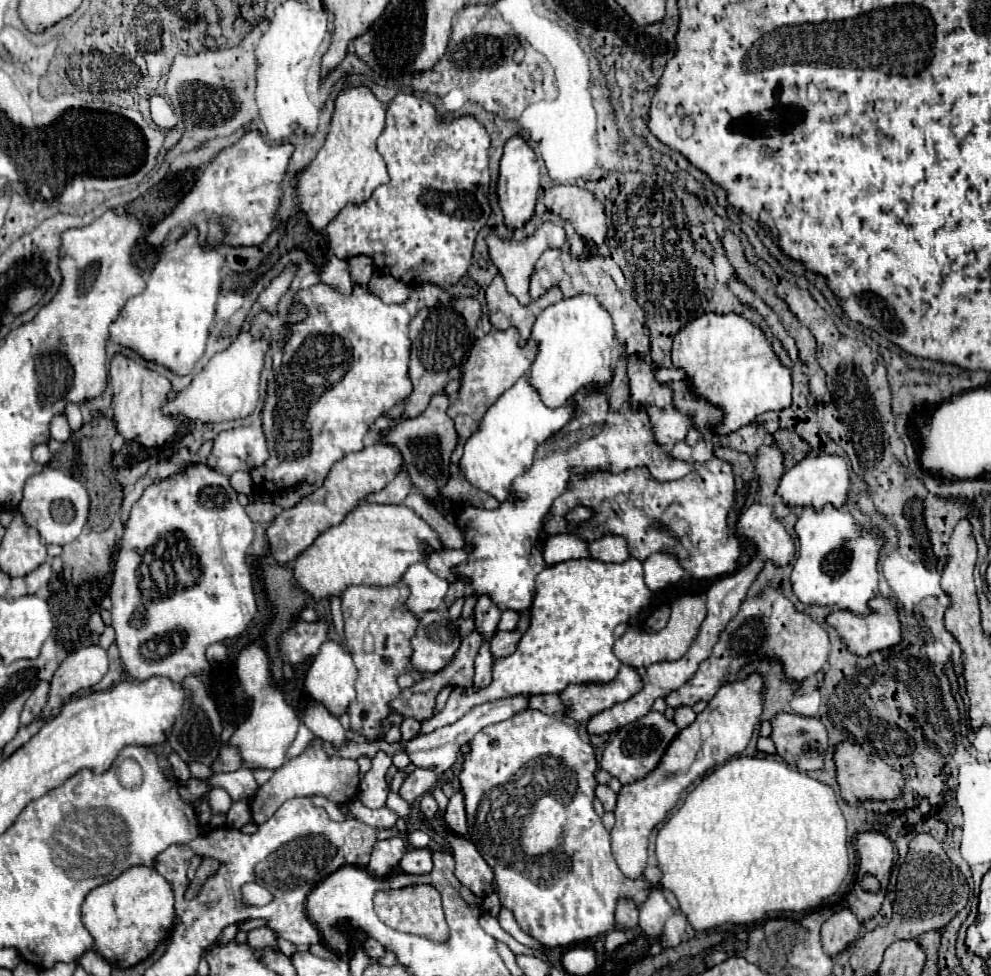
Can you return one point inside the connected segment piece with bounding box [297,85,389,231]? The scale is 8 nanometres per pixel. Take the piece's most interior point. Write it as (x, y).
(348, 167)

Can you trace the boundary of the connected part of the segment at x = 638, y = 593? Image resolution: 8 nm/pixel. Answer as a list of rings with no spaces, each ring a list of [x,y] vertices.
[[[635,557],[627,559],[625,563],[603,563],[597,559],[571,559],[557,563],[553,567],[545,567],[537,575],[537,593],[531,605],[531,625],[525,631],[517,651],[509,657],[495,659],[495,677],[489,687],[485,689],[461,689],[455,687],[453,693],[447,699],[447,705],[443,711],[439,711],[433,719],[421,723],[421,733],[427,735],[441,727],[441,719],[449,719],[449,723],[459,721],[465,713],[469,713],[475,705],[487,703],[487,701],[497,701],[503,697],[511,695],[537,695],[537,693],[561,693],[567,685],[571,683],[593,683],[593,681],[611,681],[619,667],[621,661],[613,655],[613,629],[619,623],[627,623],[633,615],[655,603],[653,591],[645,587],[643,579],[643,563]]]

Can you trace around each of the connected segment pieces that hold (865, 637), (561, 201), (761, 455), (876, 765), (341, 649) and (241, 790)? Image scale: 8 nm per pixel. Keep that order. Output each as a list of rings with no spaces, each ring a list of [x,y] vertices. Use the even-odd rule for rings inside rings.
[[[875,597],[875,599],[869,601],[869,607],[871,607],[875,613],[871,613],[871,615],[867,615],[867,617],[853,615],[853,613],[847,611],[847,609],[835,609],[835,611],[831,611],[831,615],[827,617],[827,623],[837,629],[837,633],[839,633],[841,639],[843,639],[843,643],[845,643],[851,651],[855,651],[857,655],[861,655],[861,657],[865,657],[865,655],[869,655],[869,653],[873,653],[873,651],[881,651],[881,649],[887,649],[887,647],[897,645],[897,643],[901,641],[901,631],[903,631],[901,619],[899,619],[899,611],[897,611],[897,607],[891,603],[891,599],[887,599],[887,597]]]
[[[555,185],[543,197],[549,211],[569,219],[573,229],[587,237],[591,247],[599,247],[607,233],[607,215],[603,201],[587,189],[575,185]]]
[[[763,445],[757,451],[755,467],[759,473],[759,485],[761,485],[761,503],[773,503],[777,517],[787,517],[789,513],[795,513],[795,507],[789,507],[783,503],[783,499],[777,495],[779,481],[785,473],[785,455],[777,445]]]
[[[839,743],[833,755],[835,761],[835,779],[839,783],[841,789],[841,797],[847,805],[855,807],[867,799],[877,799],[877,801],[891,801],[891,799],[899,799],[903,797],[903,785],[905,779],[899,771],[895,771],[891,765],[887,765],[881,757],[869,757],[867,751],[863,751],[863,747],[857,747],[855,743]]]
[[[325,641],[319,649],[319,653],[311,659],[311,667],[305,677],[305,689],[313,699],[319,703],[325,703],[333,715],[341,715],[347,711],[349,703],[355,699],[355,681],[357,681],[357,667],[353,663],[351,653],[341,641]]]
[[[191,763],[189,769],[191,769],[191,775],[193,777],[203,779],[203,781],[207,781],[213,787],[225,789],[233,801],[251,803],[253,801],[253,795],[259,789],[257,781],[253,779],[253,771],[247,769],[247,767],[241,767],[241,769],[233,771],[233,773],[215,773],[207,765]]]

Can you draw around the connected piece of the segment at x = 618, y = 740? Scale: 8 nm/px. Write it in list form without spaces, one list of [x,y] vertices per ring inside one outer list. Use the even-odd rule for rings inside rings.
[[[649,711],[645,717],[637,719],[635,723],[621,727],[613,739],[607,743],[605,751],[603,751],[603,759],[601,759],[601,767],[615,779],[621,781],[621,785],[629,785],[635,783],[637,779],[645,779],[645,775],[649,775],[649,771],[657,769],[657,763],[663,759],[665,751],[669,749],[669,743],[673,743],[673,739],[679,735],[679,727],[675,725],[675,721],[665,719],[663,713],[659,711]]]

